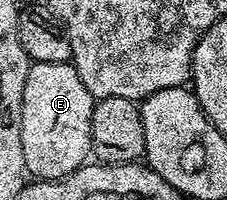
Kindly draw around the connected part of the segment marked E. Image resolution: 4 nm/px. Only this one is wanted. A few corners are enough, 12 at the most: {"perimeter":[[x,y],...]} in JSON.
{"perimeter":[[31,62],[20,141],[35,180],[91,158],[73,62]]}

